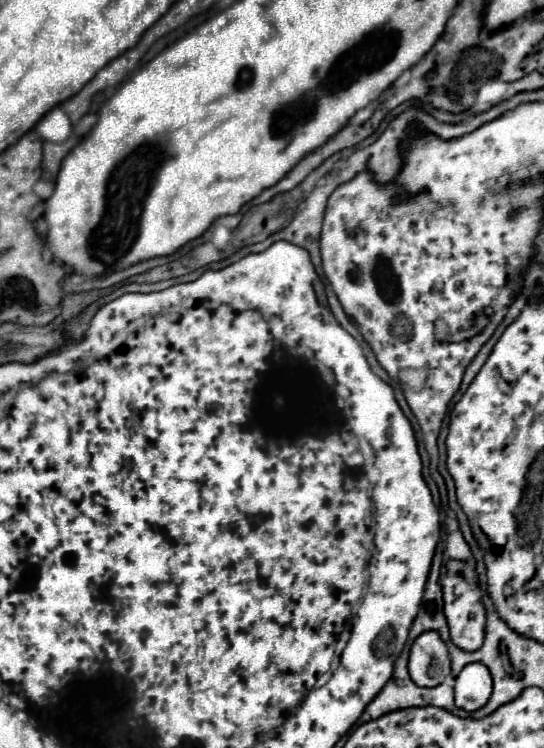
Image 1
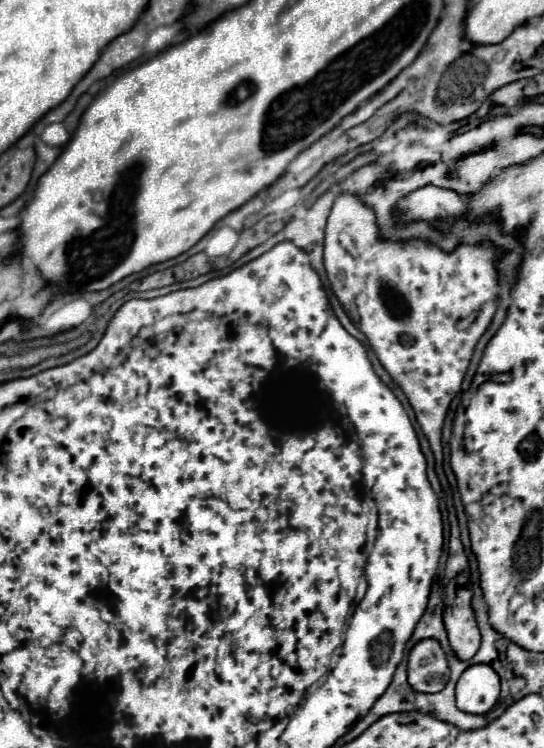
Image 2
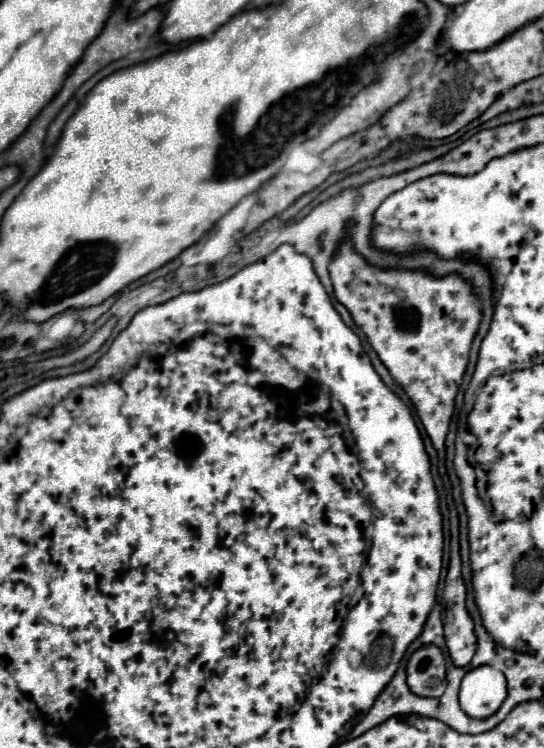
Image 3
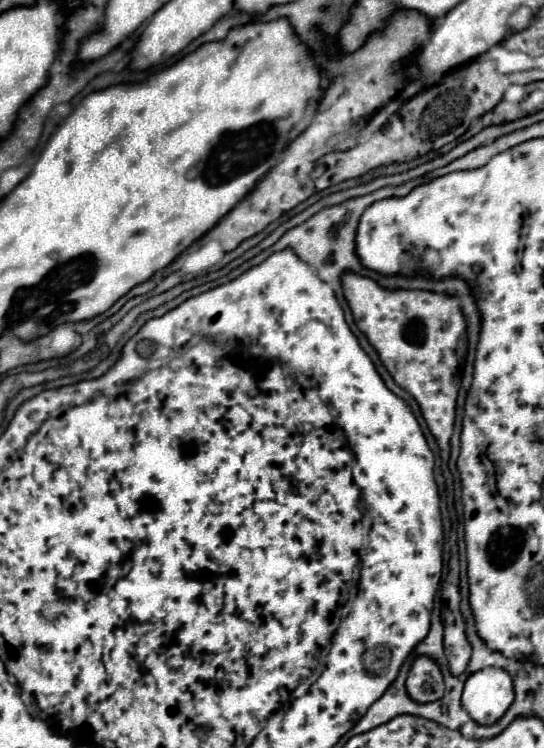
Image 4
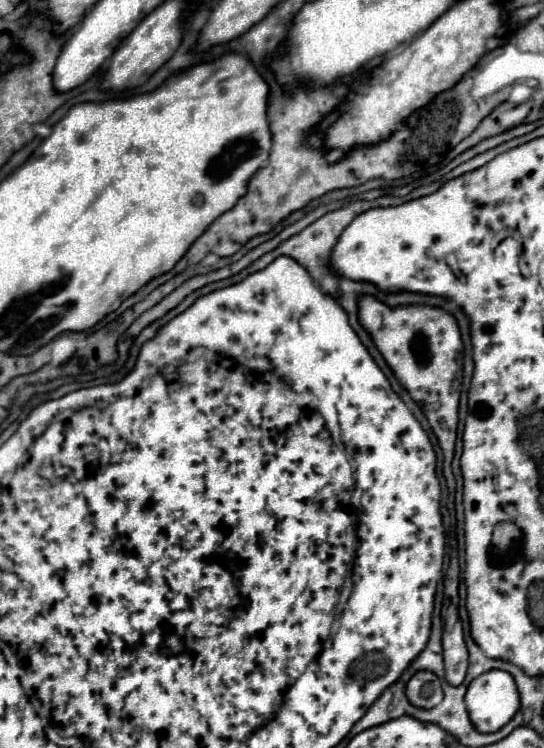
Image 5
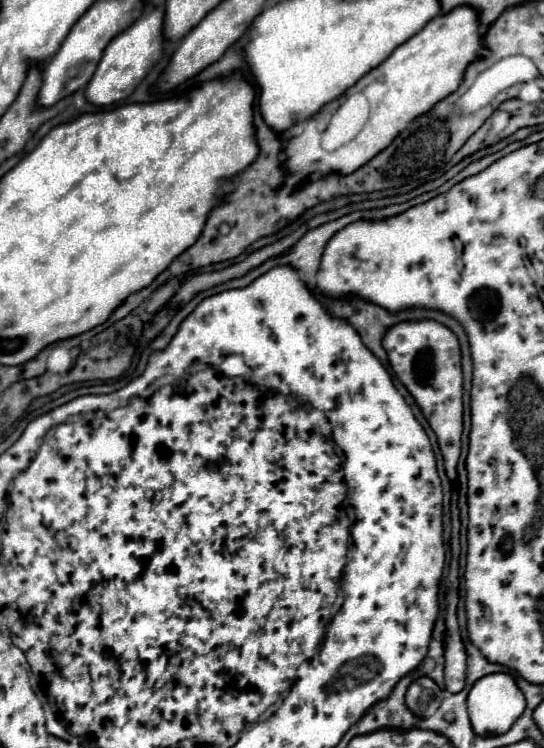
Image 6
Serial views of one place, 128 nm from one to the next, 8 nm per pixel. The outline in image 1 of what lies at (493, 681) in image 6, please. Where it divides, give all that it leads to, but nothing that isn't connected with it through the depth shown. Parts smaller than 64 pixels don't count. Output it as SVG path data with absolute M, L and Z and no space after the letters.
M480 662L466 664L454 680L456 706L466 712L482 708L488 702L490 694L492 694L492 676L488 668Z

